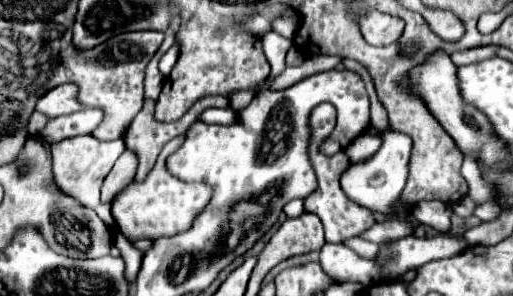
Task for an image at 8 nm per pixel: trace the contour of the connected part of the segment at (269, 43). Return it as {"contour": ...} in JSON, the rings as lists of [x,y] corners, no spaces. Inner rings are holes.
{"contour":[[[276,32],[264,34],[264,38],[262,38],[262,48],[264,48],[264,54],[266,54],[268,62],[270,62],[270,78],[276,78],[276,76],[284,70],[284,66],[286,66],[286,64],[284,64],[284,56],[286,56],[286,52],[288,52],[290,46],[292,46],[292,40],[282,38],[282,36],[276,34]]]}

